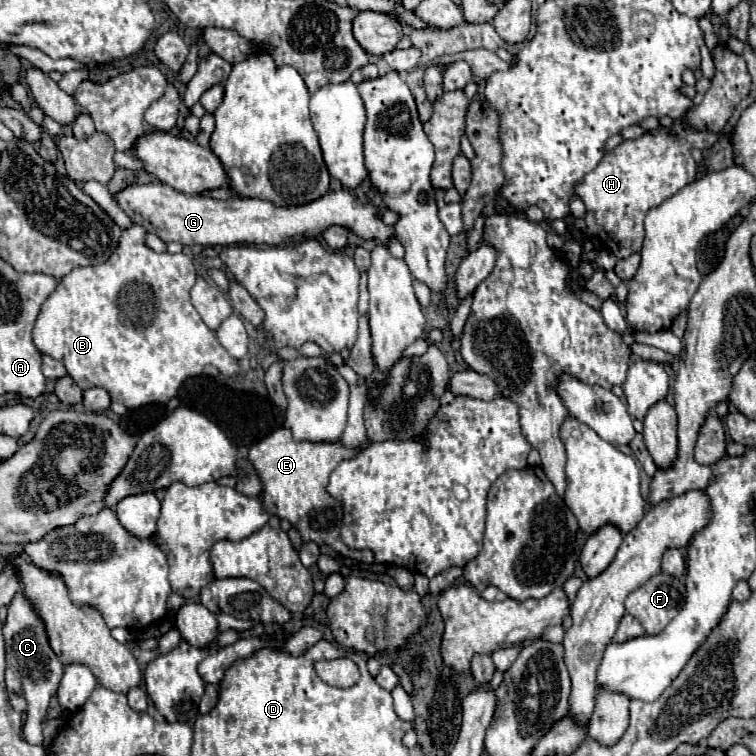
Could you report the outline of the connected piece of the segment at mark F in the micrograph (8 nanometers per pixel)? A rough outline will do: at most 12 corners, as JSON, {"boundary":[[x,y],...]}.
{"boundary":[[659,572],[633,590],[627,612],[647,634],[685,606],[681,580]]}

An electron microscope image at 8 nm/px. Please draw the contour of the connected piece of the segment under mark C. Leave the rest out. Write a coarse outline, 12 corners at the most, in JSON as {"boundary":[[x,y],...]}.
{"boundary":[[25,592],[3,626],[7,666],[29,704],[23,738],[43,742],[43,720],[63,676],[45,622]]}

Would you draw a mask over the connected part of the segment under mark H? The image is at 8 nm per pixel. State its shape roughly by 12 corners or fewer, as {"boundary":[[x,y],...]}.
{"boundary":[[685,116],[621,142],[575,186],[585,234],[639,252],[645,214],[719,134]]}

